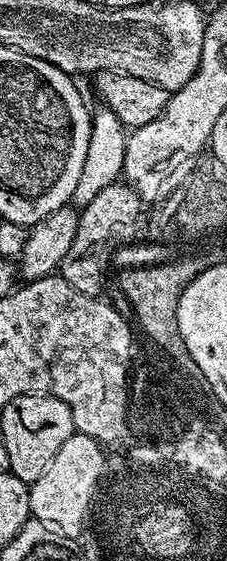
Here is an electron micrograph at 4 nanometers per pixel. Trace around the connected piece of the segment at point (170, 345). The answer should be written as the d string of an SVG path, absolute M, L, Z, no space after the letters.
M177 256L171 262L161 262L158 266L133 266L115 278L115 283L130 301L136 325L141 325L140 333L151 336L158 351L163 348L178 350L184 347L185 341L177 323L179 296L183 296L187 284L191 284L191 280L195 280L195 276L199 276L204 271L205 258L201 258L201 262L183 262Z

